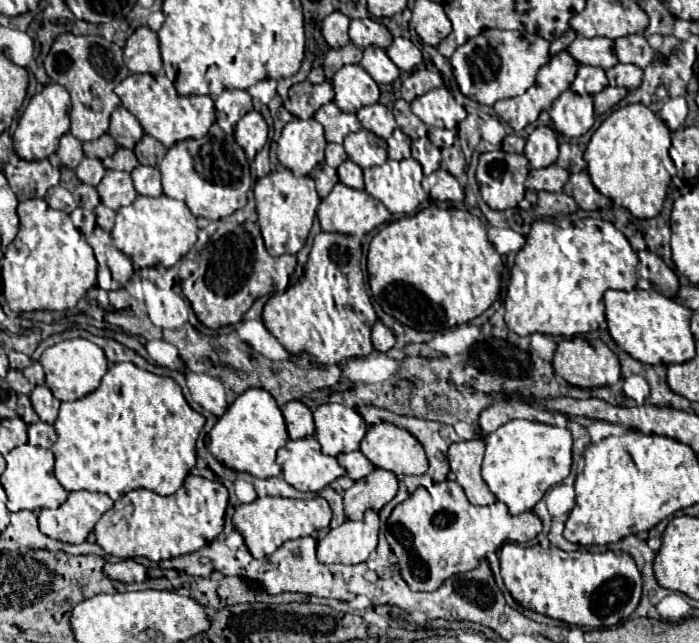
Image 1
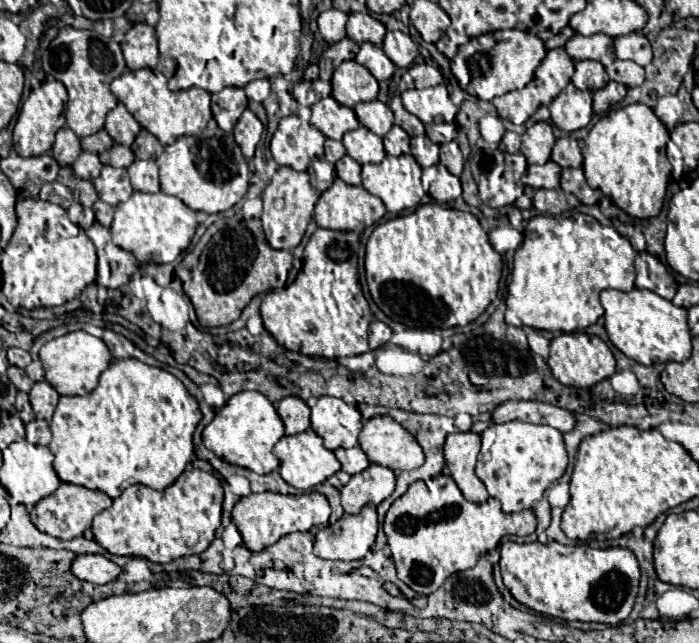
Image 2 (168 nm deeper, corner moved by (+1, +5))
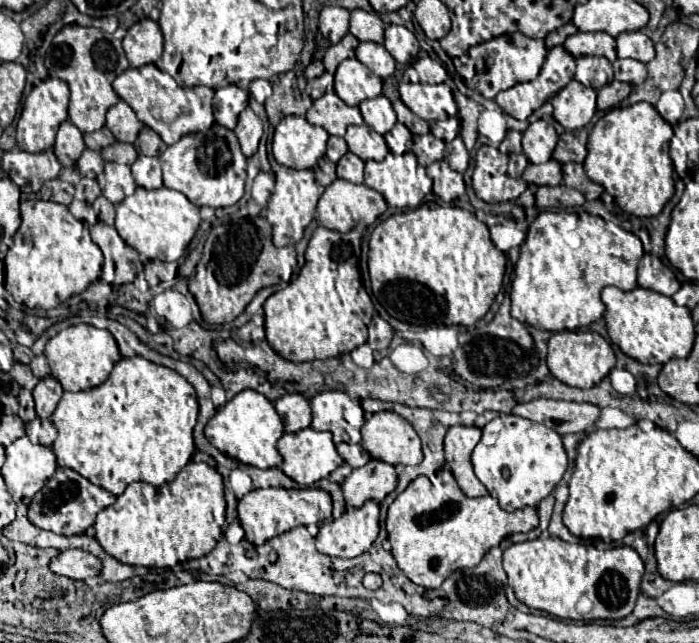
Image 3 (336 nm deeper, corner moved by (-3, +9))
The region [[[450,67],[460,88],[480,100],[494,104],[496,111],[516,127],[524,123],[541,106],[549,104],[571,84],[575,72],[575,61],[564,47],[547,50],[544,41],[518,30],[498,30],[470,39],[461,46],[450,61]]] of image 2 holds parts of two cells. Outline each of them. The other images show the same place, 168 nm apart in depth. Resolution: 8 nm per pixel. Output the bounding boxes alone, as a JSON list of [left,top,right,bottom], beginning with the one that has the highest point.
[[450,29,546,101],[491,47,575,127]]

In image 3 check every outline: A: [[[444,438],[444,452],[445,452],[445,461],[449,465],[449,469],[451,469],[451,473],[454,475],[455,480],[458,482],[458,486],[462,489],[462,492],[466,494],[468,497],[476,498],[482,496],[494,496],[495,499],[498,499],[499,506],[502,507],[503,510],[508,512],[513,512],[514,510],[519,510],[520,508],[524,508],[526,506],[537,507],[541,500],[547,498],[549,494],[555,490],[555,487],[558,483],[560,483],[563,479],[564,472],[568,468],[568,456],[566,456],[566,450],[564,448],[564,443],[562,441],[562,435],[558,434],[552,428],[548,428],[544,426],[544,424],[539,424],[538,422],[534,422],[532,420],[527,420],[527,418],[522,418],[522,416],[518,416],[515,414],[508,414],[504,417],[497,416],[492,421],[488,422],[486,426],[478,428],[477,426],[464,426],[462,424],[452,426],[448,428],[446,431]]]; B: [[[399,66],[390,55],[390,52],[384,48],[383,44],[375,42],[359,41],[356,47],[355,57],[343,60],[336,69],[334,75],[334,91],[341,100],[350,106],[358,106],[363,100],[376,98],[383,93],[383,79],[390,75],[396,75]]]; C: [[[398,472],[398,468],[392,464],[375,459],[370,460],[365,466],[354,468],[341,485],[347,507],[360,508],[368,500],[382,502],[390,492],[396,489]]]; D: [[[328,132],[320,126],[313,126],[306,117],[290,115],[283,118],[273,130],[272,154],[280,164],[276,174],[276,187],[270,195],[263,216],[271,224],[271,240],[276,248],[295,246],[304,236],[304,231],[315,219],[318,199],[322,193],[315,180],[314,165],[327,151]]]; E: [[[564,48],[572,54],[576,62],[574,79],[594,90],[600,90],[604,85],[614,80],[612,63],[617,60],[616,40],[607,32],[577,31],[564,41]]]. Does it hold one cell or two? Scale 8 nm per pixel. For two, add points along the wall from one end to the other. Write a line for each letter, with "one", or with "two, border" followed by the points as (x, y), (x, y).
A: two, border (482, 430), (480, 439), (471, 451), (470, 459), (475, 476), (489, 494)
B: two, border (354, 57), (359, 59), (379, 77), (383, 78)
C: one
D: two, border (281, 165), (296, 169), (312, 169)
E: two, border (575, 59), (582, 55), (603, 55), (611, 63)

